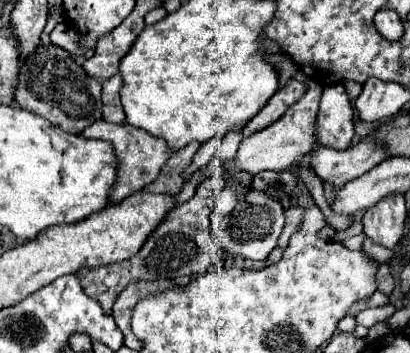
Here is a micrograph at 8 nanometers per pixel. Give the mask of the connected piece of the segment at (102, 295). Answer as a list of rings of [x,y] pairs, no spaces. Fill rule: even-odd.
[[[214,174],[210,178],[206,178],[196,194],[180,204],[178,208],[174,208],[168,218],[150,234],[150,238],[146,240],[146,244],[142,246],[142,250],[124,260],[124,262],[116,262],[116,264],[108,264],[102,268],[84,268],[78,270],[76,276],[84,288],[84,294],[90,296],[92,300],[98,300],[104,314],[110,316],[112,306],[120,294],[120,290],[124,290],[130,282],[140,282],[140,280],[160,280],[160,278],[176,278],[176,276],[192,276],[192,274],[206,274],[208,268],[222,256],[222,250],[216,246],[214,238],[212,238],[212,230],[210,230],[210,212],[212,212],[212,202],[214,198],[222,192],[222,188],[226,186],[222,174]]]

